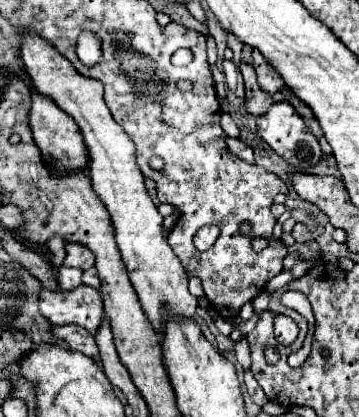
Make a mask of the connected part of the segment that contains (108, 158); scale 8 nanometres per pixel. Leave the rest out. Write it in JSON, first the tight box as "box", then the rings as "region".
{"box":[20,32,198,330],"region":[[[20,32],[20,58],[24,62],[28,76],[32,78],[34,88],[40,94],[52,98],[64,112],[68,112],[76,120],[84,136],[84,144],[88,150],[88,160],[90,160],[88,176],[90,176],[92,188],[112,218],[116,244],[126,264],[130,282],[154,330],[160,330],[162,304],[166,304],[174,314],[194,316],[198,308],[198,298],[188,292],[188,274],[184,266],[180,264],[180,260],[176,258],[174,250],[166,242],[162,216],[144,186],[144,176],[140,168],[136,166],[134,144],[126,136],[126,132],[120,128],[120,124],[114,122],[102,98],[104,96],[102,84],[98,80],[86,78],[80,72],[76,72],[72,62],[60,56],[60,52],[50,42],[44,42],[44,38],[40,38],[38,34],[34,36],[34,34]]]}

